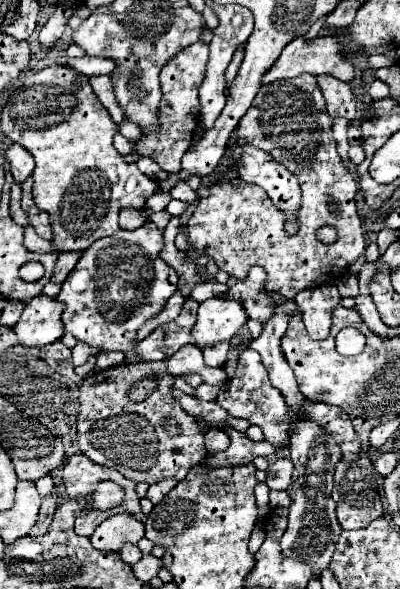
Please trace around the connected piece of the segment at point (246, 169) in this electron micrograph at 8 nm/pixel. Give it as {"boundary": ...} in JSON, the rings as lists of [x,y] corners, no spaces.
{"boundary":[[[244,145],[242,149],[244,155],[238,165],[240,179],[260,185],[268,193],[276,209],[284,213],[286,235],[296,233],[296,229],[300,229],[300,225],[296,225],[296,213],[300,209],[300,183],[296,181],[296,175],[278,161],[272,161],[270,155],[260,155],[262,151],[250,145]]]}

